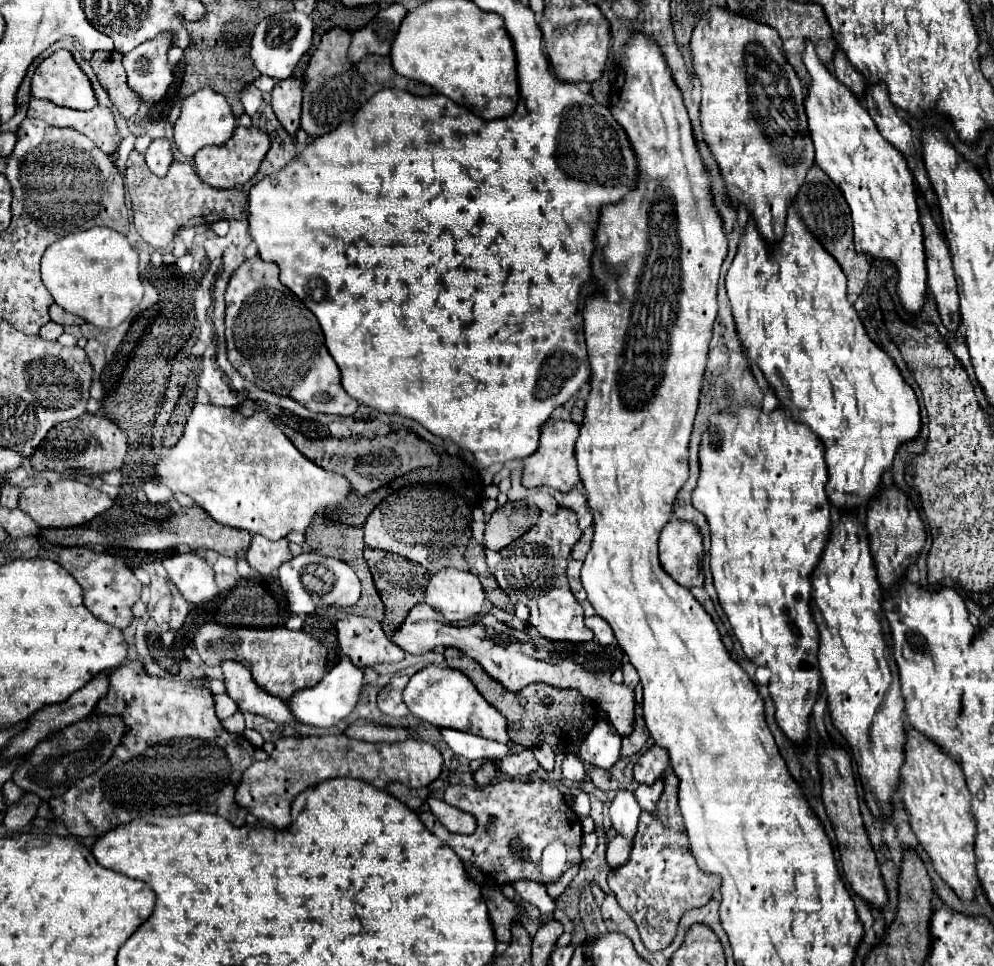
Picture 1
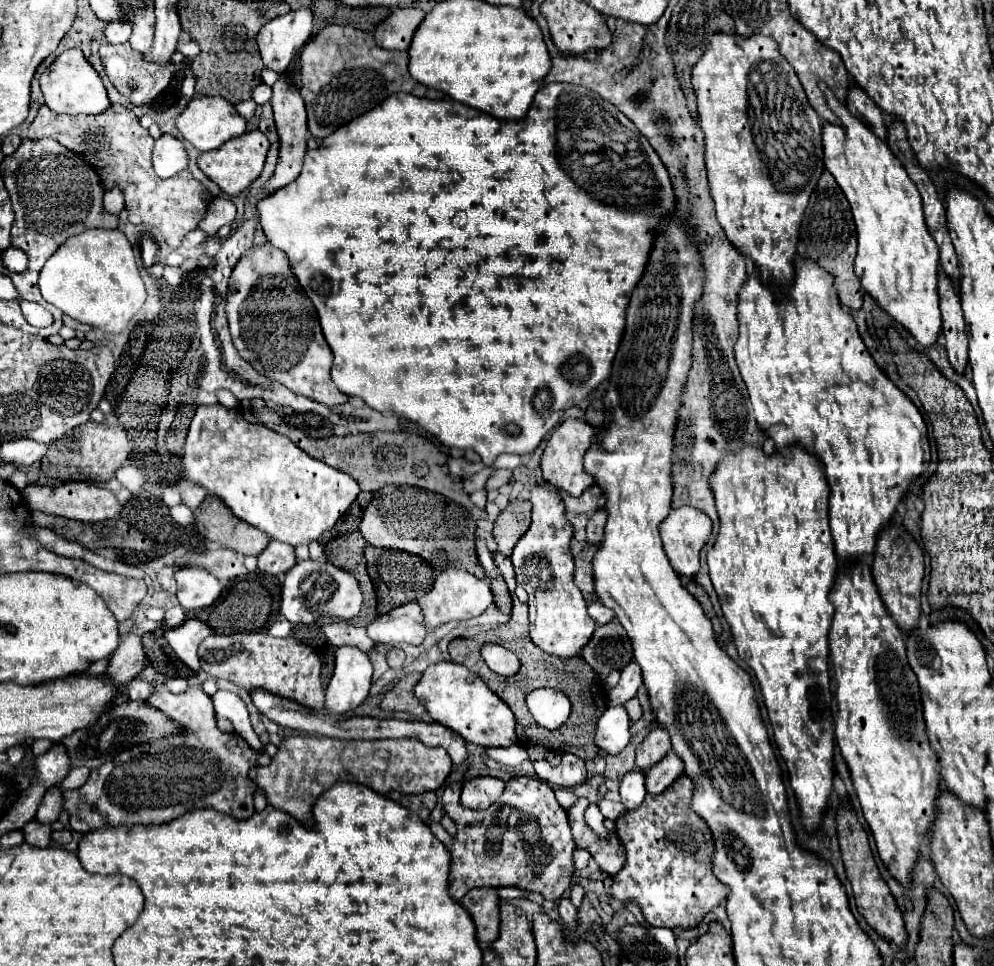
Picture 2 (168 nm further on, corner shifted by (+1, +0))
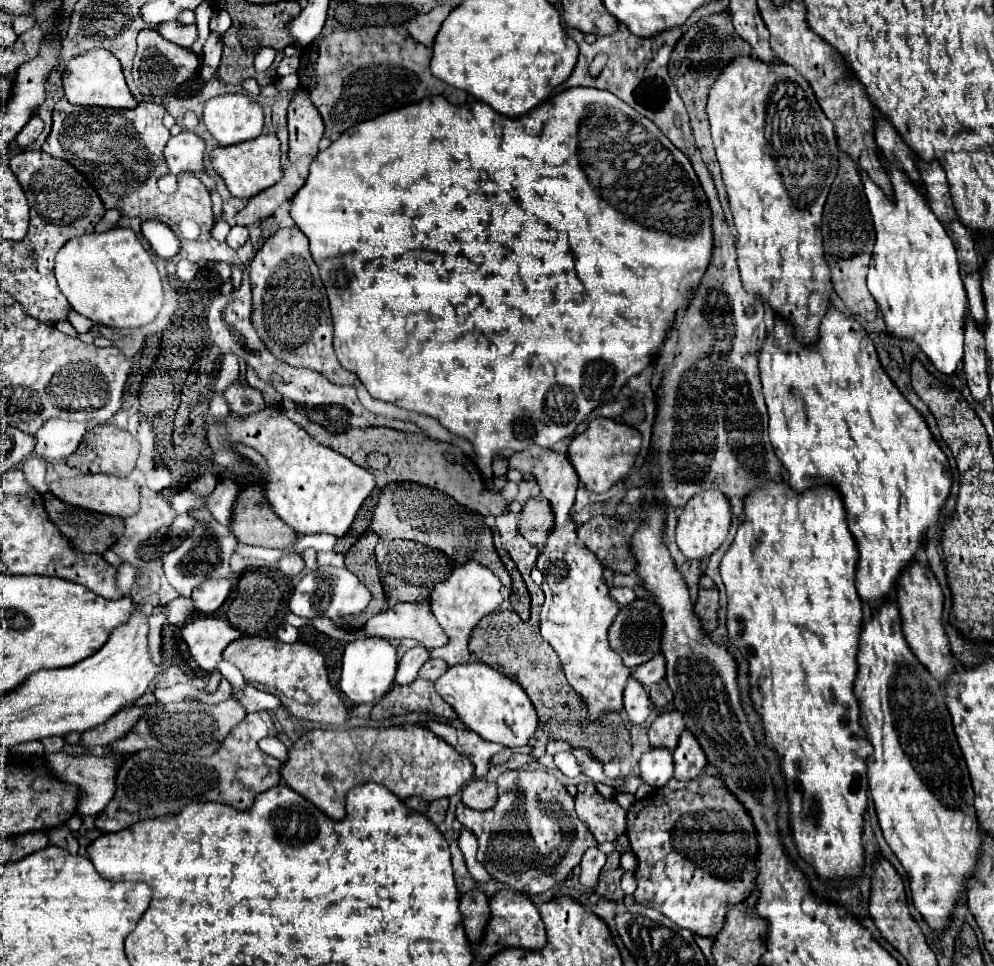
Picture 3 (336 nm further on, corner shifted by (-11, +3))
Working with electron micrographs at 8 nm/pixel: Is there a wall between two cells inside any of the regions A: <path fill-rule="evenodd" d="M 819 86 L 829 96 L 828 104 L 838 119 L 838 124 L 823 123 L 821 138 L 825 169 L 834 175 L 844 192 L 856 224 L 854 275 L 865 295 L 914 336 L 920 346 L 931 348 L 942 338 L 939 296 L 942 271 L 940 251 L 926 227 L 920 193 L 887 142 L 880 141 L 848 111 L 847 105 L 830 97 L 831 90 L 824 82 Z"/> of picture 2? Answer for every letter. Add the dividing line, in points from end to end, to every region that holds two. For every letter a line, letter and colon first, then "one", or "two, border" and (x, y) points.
A: one

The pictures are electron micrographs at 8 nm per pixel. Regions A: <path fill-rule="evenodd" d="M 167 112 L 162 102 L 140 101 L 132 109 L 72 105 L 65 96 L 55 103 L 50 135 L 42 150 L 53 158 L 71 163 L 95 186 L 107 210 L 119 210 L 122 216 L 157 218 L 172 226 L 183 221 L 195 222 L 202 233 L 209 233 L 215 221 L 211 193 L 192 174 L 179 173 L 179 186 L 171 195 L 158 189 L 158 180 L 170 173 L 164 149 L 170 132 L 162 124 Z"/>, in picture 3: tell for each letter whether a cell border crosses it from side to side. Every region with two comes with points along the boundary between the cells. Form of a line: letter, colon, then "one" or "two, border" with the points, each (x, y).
A: one

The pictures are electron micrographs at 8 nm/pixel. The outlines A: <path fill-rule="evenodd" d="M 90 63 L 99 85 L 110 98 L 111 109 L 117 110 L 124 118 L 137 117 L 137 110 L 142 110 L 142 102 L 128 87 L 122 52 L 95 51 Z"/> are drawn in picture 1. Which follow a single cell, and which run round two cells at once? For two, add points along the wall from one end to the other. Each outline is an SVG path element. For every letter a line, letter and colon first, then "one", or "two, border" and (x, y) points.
A: one

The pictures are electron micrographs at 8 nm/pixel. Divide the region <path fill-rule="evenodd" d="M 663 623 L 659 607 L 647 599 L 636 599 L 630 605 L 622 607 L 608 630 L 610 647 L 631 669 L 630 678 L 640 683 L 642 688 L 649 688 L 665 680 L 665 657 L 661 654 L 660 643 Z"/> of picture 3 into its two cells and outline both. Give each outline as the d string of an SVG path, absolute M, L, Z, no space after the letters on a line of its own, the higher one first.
M636 599L630 605L622 607L608 630L610 647L631 670L647 663L654 655L661 654L660 643L663 623L659 607L647 599Z
M662 654L654 655L647 663L631 670L630 678L640 683L642 688L649 688L661 680L665 680L665 657Z

